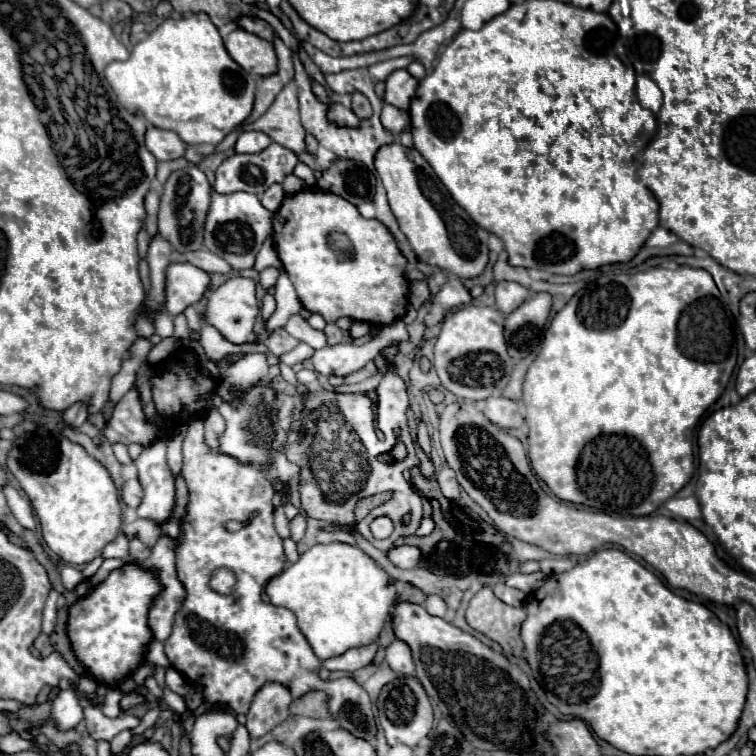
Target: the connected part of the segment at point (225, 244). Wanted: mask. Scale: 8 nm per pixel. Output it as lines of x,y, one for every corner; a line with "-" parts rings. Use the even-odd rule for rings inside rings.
244,191
230,193
230,195
212,193
212,203
204,225
204,245
212,253
228,261
232,269
242,271
252,267
254,257
268,235
272,235
272,213
262,207
256,195

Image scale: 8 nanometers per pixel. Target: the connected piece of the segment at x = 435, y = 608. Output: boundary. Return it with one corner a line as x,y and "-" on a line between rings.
432,595
432,597
426,599
426,609
428,609
428,613
438,615
438,617
444,617
444,615
446,615
446,605
444,605
444,601
442,601
440,597
436,597
436,595

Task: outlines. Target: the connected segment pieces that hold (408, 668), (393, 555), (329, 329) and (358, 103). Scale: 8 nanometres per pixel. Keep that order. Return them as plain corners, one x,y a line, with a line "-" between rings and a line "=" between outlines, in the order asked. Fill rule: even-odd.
398,639
386,649
386,663
394,673
400,673
400,675
412,675
414,673
412,653
410,653
408,645
404,645
=
402,545
402,547
392,547
388,553
388,559
400,567
400,569
412,569
418,565
420,561
420,549
418,547
410,547
410,545
=
330,323
330,325
326,325
326,329
324,329
324,333
326,333
326,339
328,339
328,345
338,345
338,343
344,343
344,331
336,325
336,323
=
360,91
352,93
352,111
360,117
360,119
366,119
372,115
372,105
368,101
366,95
362,95

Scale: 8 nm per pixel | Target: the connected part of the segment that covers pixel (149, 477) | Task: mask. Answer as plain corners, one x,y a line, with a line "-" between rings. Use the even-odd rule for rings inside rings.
160,437
152,443
152,447
146,447
140,457
134,461
134,465
138,467
138,479
140,479
140,485
144,489
144,499
138,507
138,517
146,517
146,519
152,519
156,523
164,523
168,517
170,517
170,511
174,507
174,477
168,469
168,463
166,463
166,449
162,447
166,445
166,439

